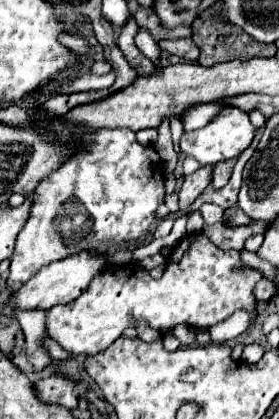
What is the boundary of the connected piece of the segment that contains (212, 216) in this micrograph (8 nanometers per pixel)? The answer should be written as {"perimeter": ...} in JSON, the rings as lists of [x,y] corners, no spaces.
{"perimeter":[[[203,204],[201,206],[201,216],[207,224],[213,224],[213,222],[221,222],[223,220],[223,210],[219,206],[213,206],[213,204]]]}

